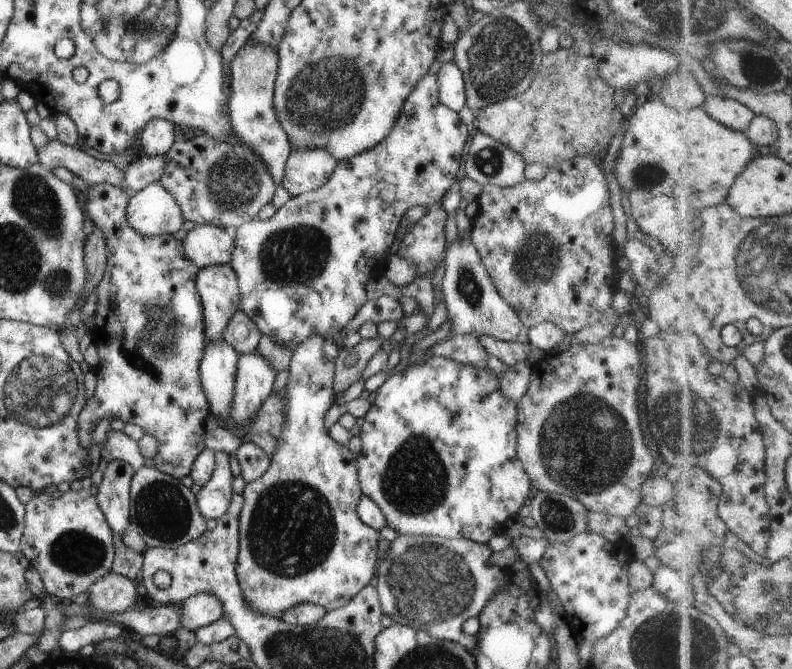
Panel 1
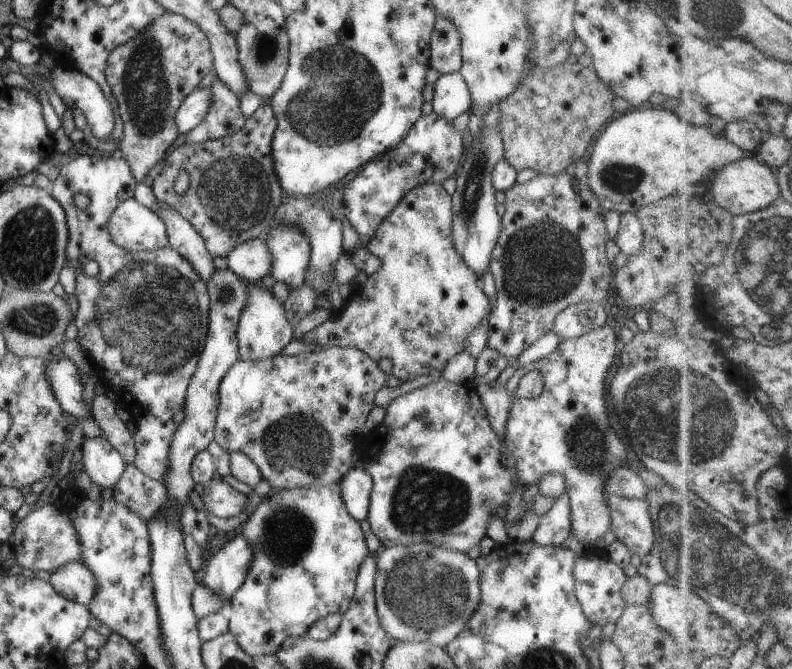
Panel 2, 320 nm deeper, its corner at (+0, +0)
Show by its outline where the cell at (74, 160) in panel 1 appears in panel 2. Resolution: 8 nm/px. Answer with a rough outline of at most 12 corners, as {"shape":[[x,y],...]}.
{"shape":[[169,205],[156,215],[168,246],[206,284],[216,269],[203,239]]}

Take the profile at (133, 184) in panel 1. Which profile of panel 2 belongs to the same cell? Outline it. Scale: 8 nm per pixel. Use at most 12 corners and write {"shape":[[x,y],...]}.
{"shape":[[217,78],[203,120],[174,146],[227,137],[243,126],[237,95]]}

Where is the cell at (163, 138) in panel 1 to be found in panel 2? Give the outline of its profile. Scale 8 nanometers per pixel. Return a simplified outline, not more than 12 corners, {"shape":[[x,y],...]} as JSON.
{"shape":[[209,87],[193,89],[175,110],[177,136],[197,126],[211,102]]}

